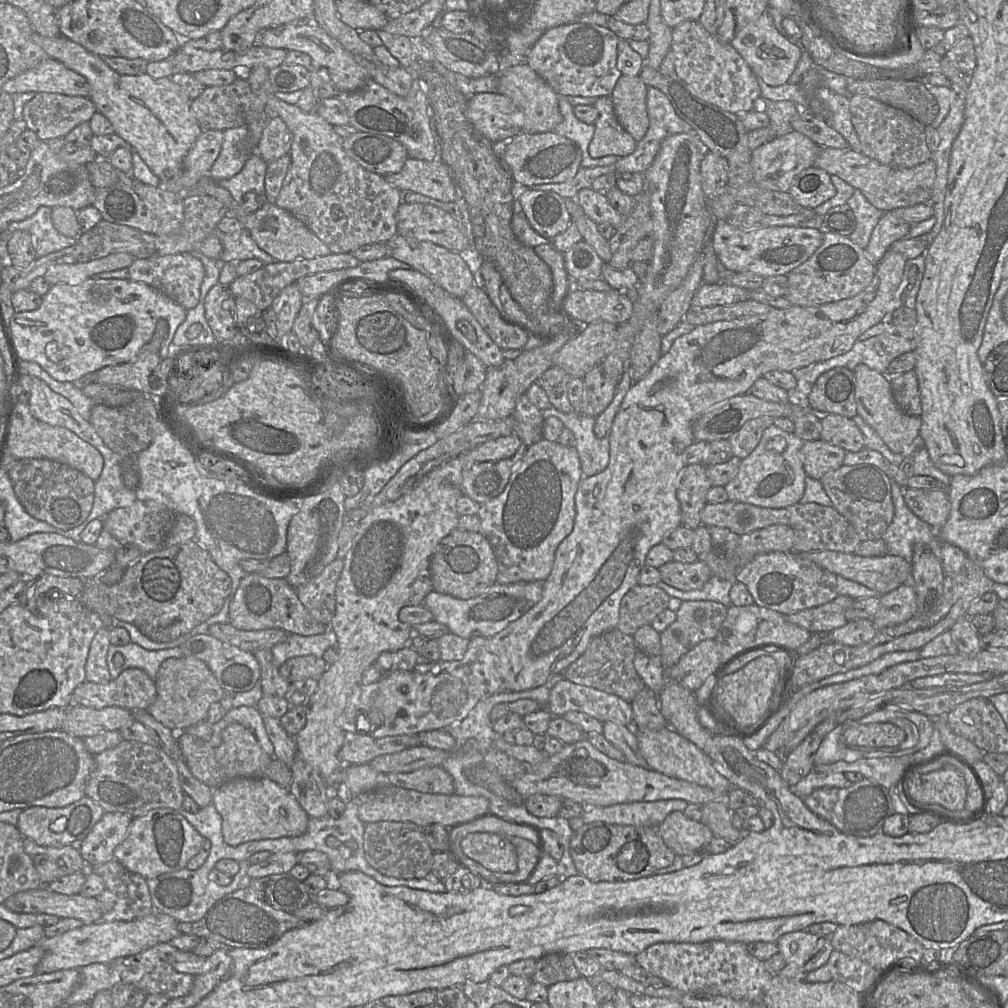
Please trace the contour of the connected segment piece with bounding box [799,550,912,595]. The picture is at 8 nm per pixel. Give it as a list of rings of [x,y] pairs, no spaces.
[[[830,550],[800,552],[799,554],[801,557],[814,562],[835,575],[840,575],[869,589],[876,590],[881,595],[887,594],[905,583],[909,583],[912,573],[910,562],[900,556],[890,554],[877,557],[863,557],[855,553],[850,554]]]

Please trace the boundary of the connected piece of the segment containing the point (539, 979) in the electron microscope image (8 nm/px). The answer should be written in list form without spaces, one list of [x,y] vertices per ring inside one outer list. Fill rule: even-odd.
[[[550,953],[537,960],[532,982],[550,987],[558,982],[570,981],[581,975],[573,957],[568,953]]]

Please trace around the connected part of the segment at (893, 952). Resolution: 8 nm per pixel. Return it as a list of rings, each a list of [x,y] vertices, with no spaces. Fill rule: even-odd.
[[[882,920],[853,925],[838,925],[830,936],[832,946],[846,955],[859,958],[883,972],[888,967],[913,961],[923,962],[924,946],[904,930]]]

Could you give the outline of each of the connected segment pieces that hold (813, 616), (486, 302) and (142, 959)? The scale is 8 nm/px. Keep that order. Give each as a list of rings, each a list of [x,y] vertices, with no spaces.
[[[838,595],[832,601],[821,606],[808,608],[785,616],[789,622],[811,633],[831,633],[848,622],[845,612],[854,601],[855,599],[849,596]]]
[[[471,286],[462,301],[501,350],[521,349],[526,345],[528,337],[525,332],[506,322],[484,289]]]
[[[169,942],[158,943],[136,955],[122,958],[111,965],[117,980],[136,986],[146,995],[157,994],[169,999],[179,998],[192,990],[194,976],[178,972],[169,964],[169,956],[176,951],[177,948]]]

